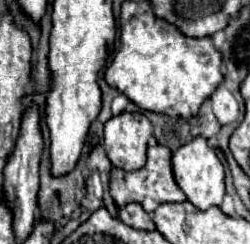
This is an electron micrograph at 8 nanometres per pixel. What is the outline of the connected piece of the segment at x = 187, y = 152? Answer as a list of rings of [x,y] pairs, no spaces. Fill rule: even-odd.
[[[196,137],[190,143],[182,145],[182,149],[174,151],[172,155],[172,169],[174,169],[174,177],[176,183],[180,185],[180,189],[186,193],[186,199],[198,207],[198,209],[208,209],[214,205],[220,205],[226,193],[226,185],[224,185],[224,167],[218,159],[218,155],[214,153],[212,147],[208,147],[204,137]]]

